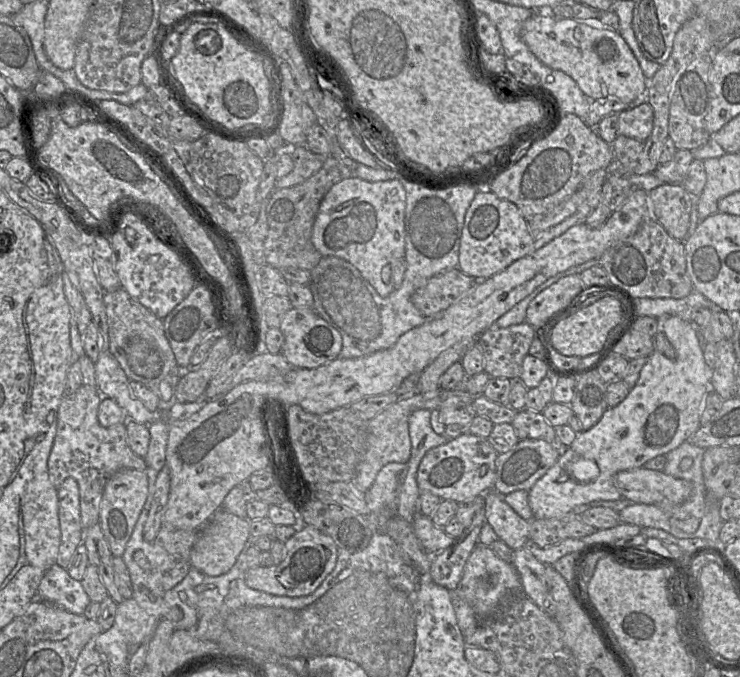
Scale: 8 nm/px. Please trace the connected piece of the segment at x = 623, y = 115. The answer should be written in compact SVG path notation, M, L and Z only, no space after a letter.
M645 101L618 114L618 135L644 142L651 134L654 114Z

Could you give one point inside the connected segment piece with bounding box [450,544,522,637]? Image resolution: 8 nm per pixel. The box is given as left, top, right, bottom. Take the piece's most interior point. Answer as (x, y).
(487, 580)

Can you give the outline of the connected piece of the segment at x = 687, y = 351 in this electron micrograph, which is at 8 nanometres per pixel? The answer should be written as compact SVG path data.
M660 316L657 321L659 332L664 333L673 345L676 358L671 360L654 351L648 357L637 383L630 389L627 397L618 405L609 407L594 426L578 433L574 441L562 449L556 463L528 491L528 503L534 519L562 518L588 508L596 501L622 499L614 483L616 473L642 467L652 458L665 455L688 440L700 427L703 397L713 389L710 383L712 369L704 360L699 328L697 330L689 321L678 316Z

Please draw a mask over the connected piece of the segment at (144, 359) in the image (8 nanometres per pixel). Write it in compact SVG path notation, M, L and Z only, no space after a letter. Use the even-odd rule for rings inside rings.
M122 288L105 291L103 302L108 323L109 352L130 381L144 384L159 397L158 410L167 413L177 403L175 388L180 380L180 366L165 336L163 319L158 318Z

